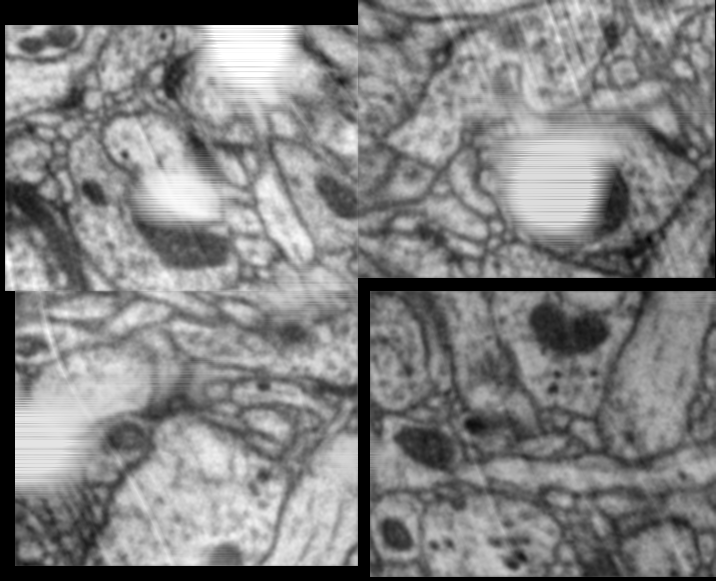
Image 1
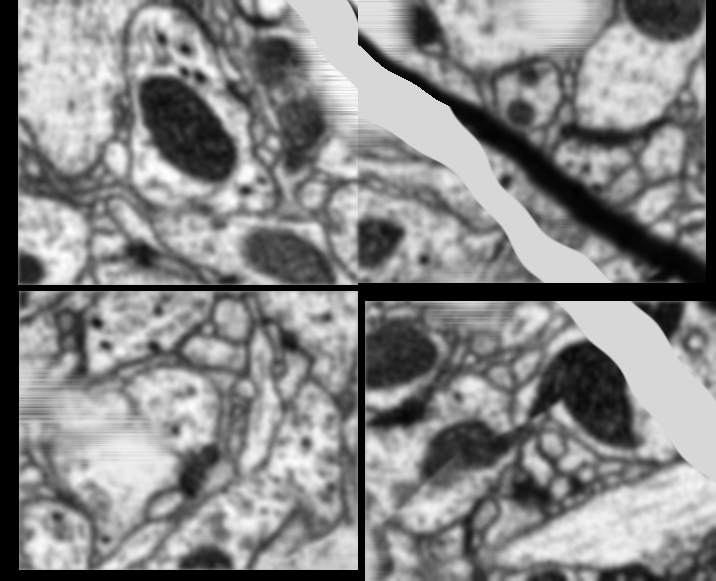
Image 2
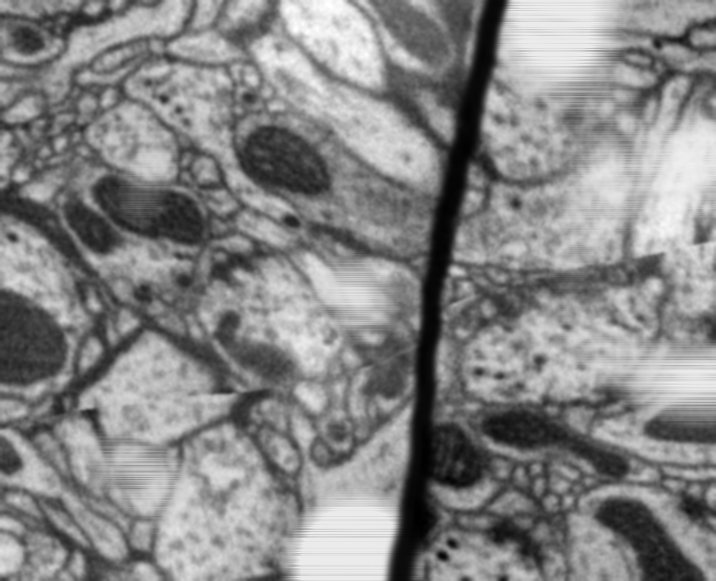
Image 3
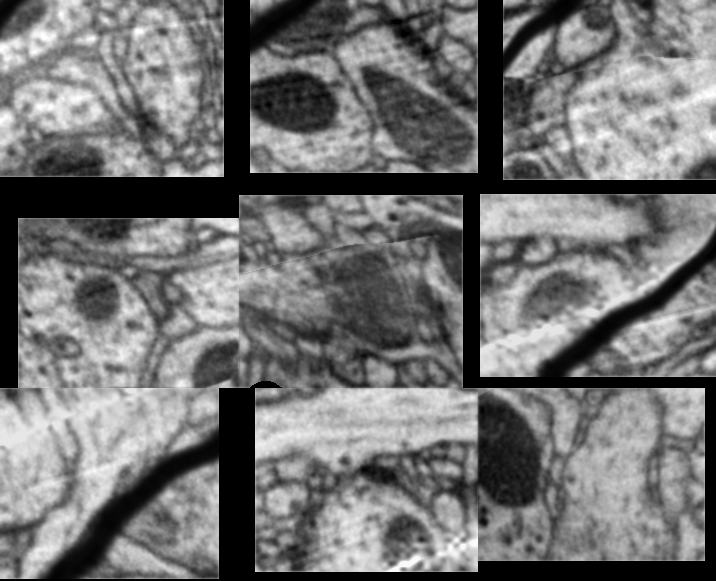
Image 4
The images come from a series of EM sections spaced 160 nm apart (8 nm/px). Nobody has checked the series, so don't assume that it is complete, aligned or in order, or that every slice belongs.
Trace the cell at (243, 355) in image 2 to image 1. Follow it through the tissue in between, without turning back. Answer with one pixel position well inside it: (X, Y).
(463, 168)

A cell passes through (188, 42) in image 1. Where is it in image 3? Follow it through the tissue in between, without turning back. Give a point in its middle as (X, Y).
(168, 19)

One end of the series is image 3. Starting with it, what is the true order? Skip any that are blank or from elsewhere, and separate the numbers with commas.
3, 1, 4, 2

